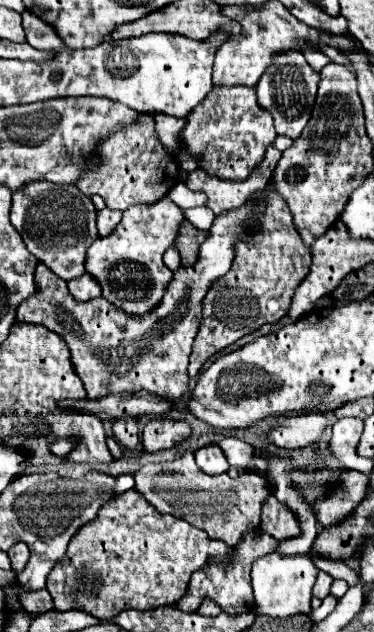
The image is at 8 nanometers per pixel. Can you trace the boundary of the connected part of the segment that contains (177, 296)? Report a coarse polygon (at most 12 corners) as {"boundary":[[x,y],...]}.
{"boundary":[[260,201],[216,217],[198,261],[132,317],[76,303],[39,262],[16,321],[64,337],[90,399],[148,389],[178,403],[212,281]]}

